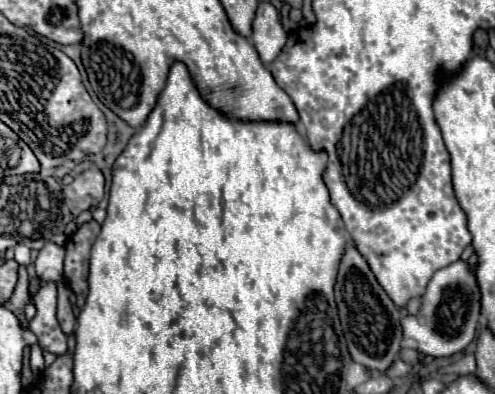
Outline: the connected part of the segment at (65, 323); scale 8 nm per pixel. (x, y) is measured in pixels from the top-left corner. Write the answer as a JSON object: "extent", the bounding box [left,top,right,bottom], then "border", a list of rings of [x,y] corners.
{"extent":[58,282,76,334],"border":[[[58,282],[58,322],[64,334],[74,334],[74,326],[76,326],[76,318],[72,314],[72,306],[68,302],[70,296],[70,288],[66,282]]]}

